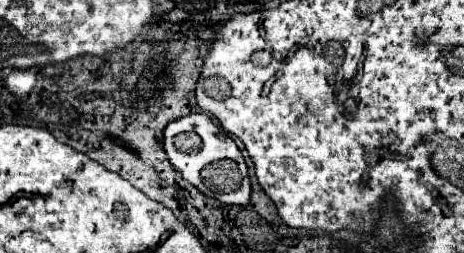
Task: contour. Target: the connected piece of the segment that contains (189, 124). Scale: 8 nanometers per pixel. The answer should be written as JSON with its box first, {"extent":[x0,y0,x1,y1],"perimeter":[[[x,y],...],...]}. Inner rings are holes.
{"extent":[164,114,252,206],"perimeter":[[[188,114],[184,118],[178,118],[178,120],[170,122],[164,130],[164,150],[170,158],[170,162],[174,164],[174,168],[180,170],[184,180],[194,184],[202,194],[206,194],[210,198],[214,196],[222,204],[246,206],[250,202],[252,182],[250,182],[250,174],[248,174],[248,166],[244,162],[244,156],[238,150],[236,142],[222,128],[218,128],[208,116]],[[186,130],[194,130],[202,138],[202,142],[204,142],[202,150],[198,154],[192,154],[192,156],[170,156],[170,146],[174,142],[174,136],[180,134],[180,132],[186,132]],[[220,160],[232,160],[232,162],[220,162]]]}

